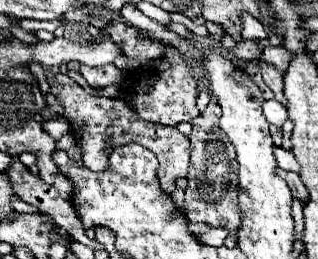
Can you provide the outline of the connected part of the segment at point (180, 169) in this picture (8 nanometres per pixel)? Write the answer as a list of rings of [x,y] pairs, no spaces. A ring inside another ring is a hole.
[[[57,73],[55,77],[51,77],[51,91],[59,99],[59,103],[65,107],[65,113],[69,117],[75,139],[83,147],[83,163],[89,169],[103,171],[107,167],[107,153],[103,149],[105,149],[105,137],[111,137],[113,147],[133,141],[133,143],[139,143],[139,145],[151,149],[157,155],[157,159],[159,159],[157,175],[159,175],[159,183],[161,183],[163,191],[167,191],[167,193],[175,191],[175,179],[187,175],[189,137],[179,133],[177,127],[143,121],[129,105],[125,105],[123,99],[89,95],[79,83],[75,83],[71,77],[67,77],[63,73]]]

